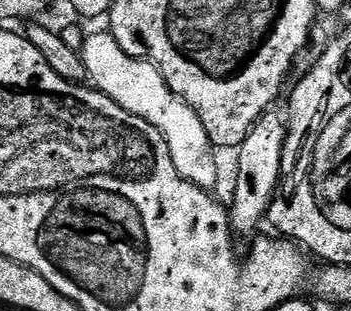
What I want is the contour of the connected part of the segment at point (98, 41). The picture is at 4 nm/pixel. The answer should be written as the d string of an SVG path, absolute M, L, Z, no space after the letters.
M110 31L95 32L86 37L81 53L87 71L87 80L98 91L103 92L117 106L129 110L137 118L145 118L149 126L153 126L165 138L169 146L169 154L173 158L173 166L189 182L204 190L214 189L219 180L219 168L215 165L216 153L213 151L211 139L205 134L205 126L201 126L201 118L165 82L163 75L144 60L133 58L121 50L121 46L113 39Z

